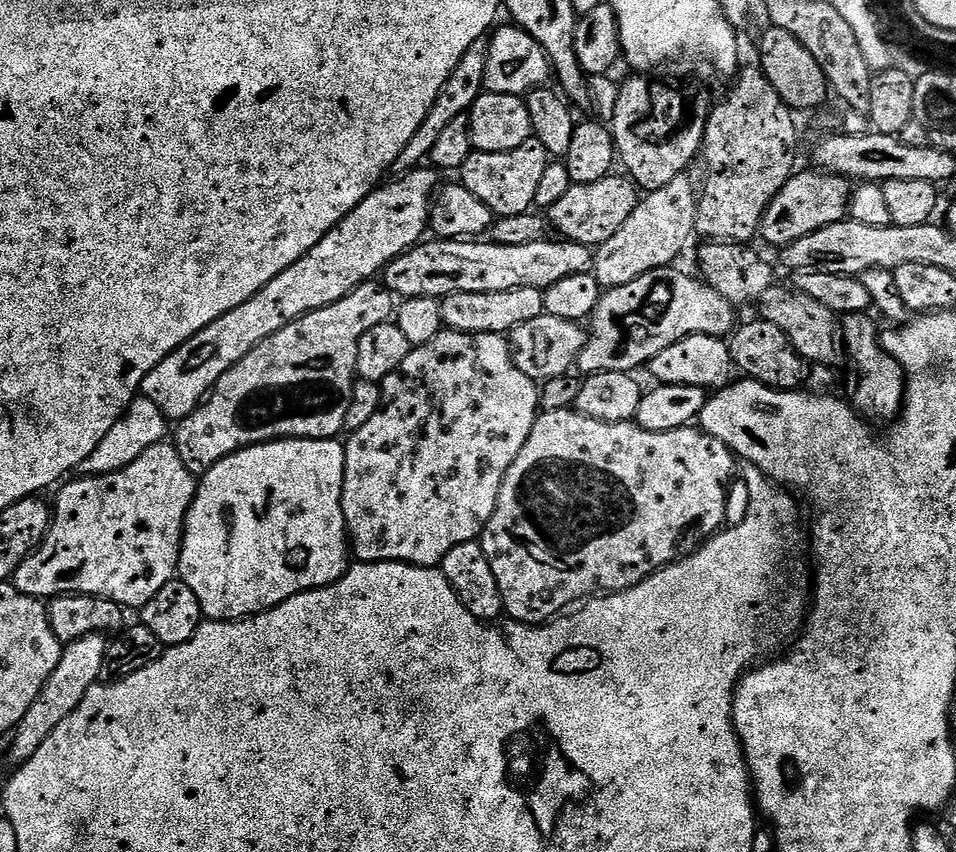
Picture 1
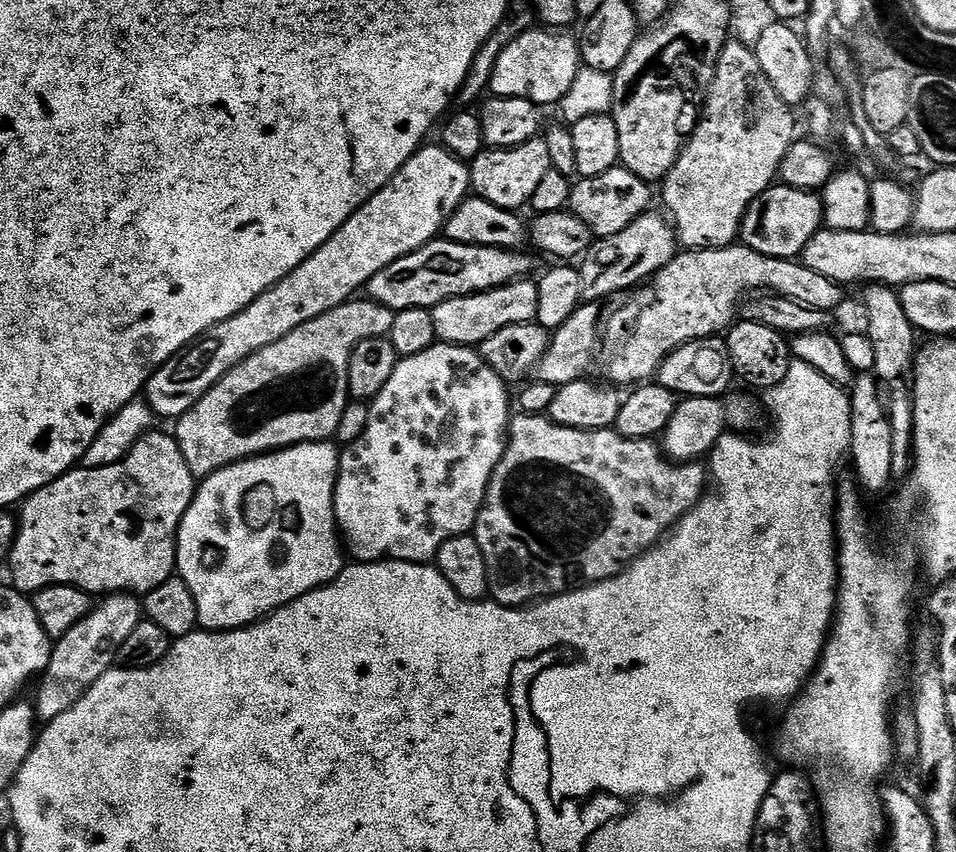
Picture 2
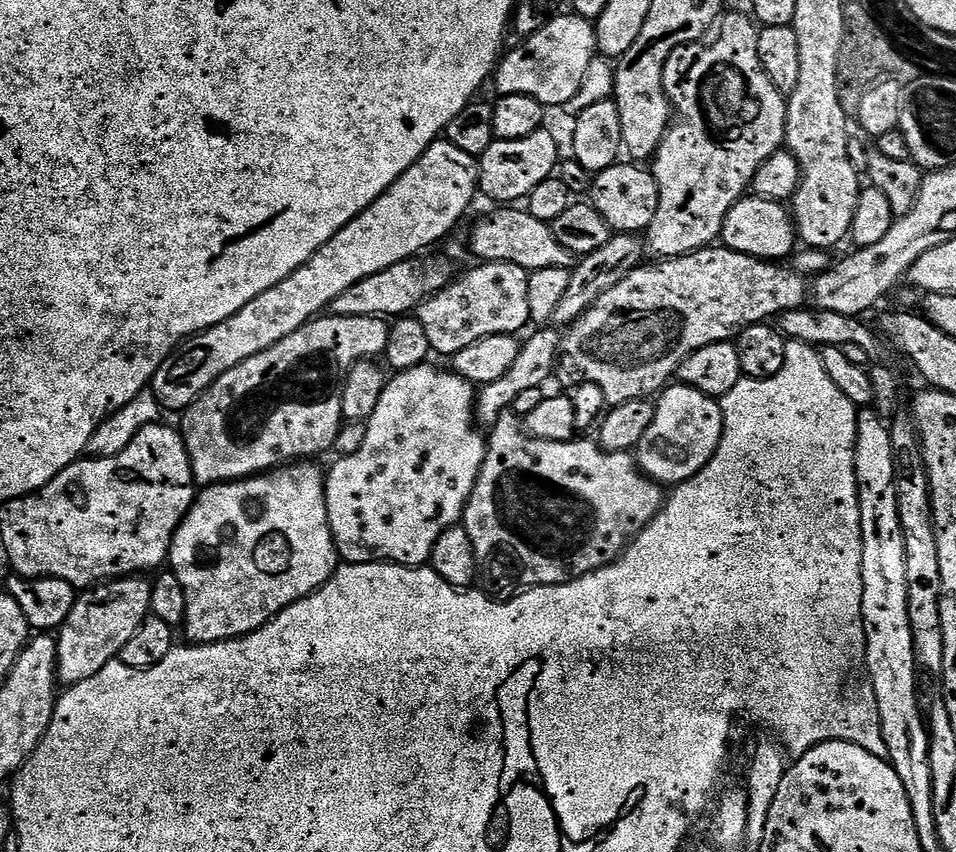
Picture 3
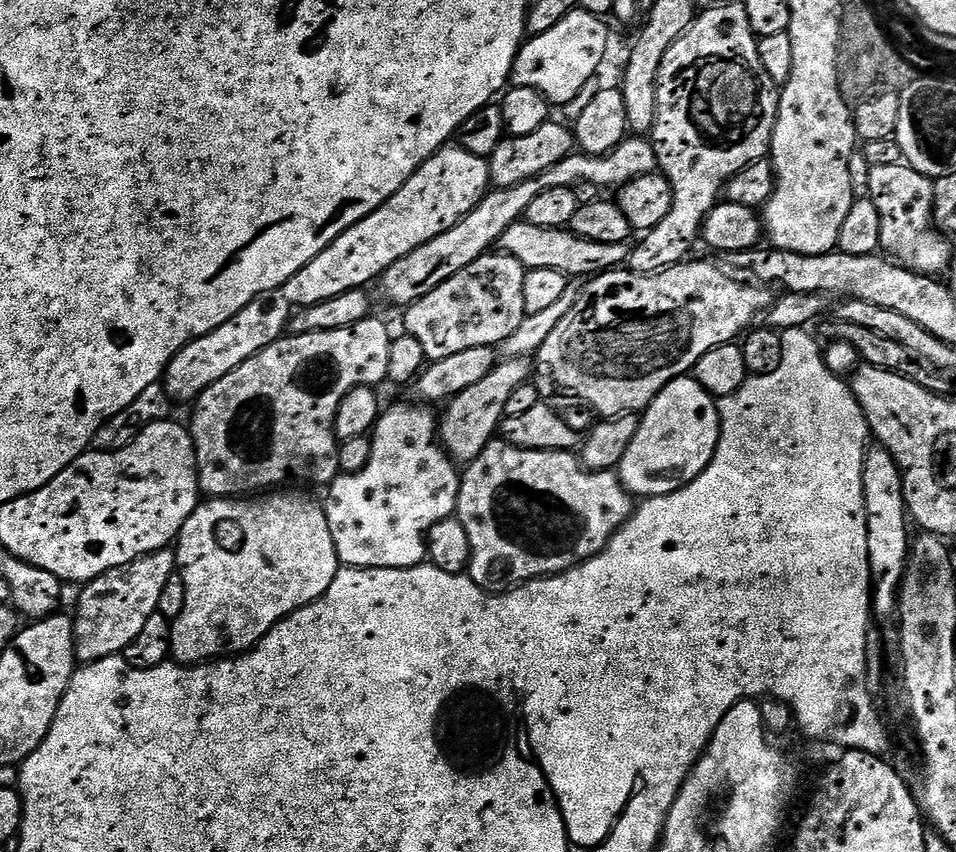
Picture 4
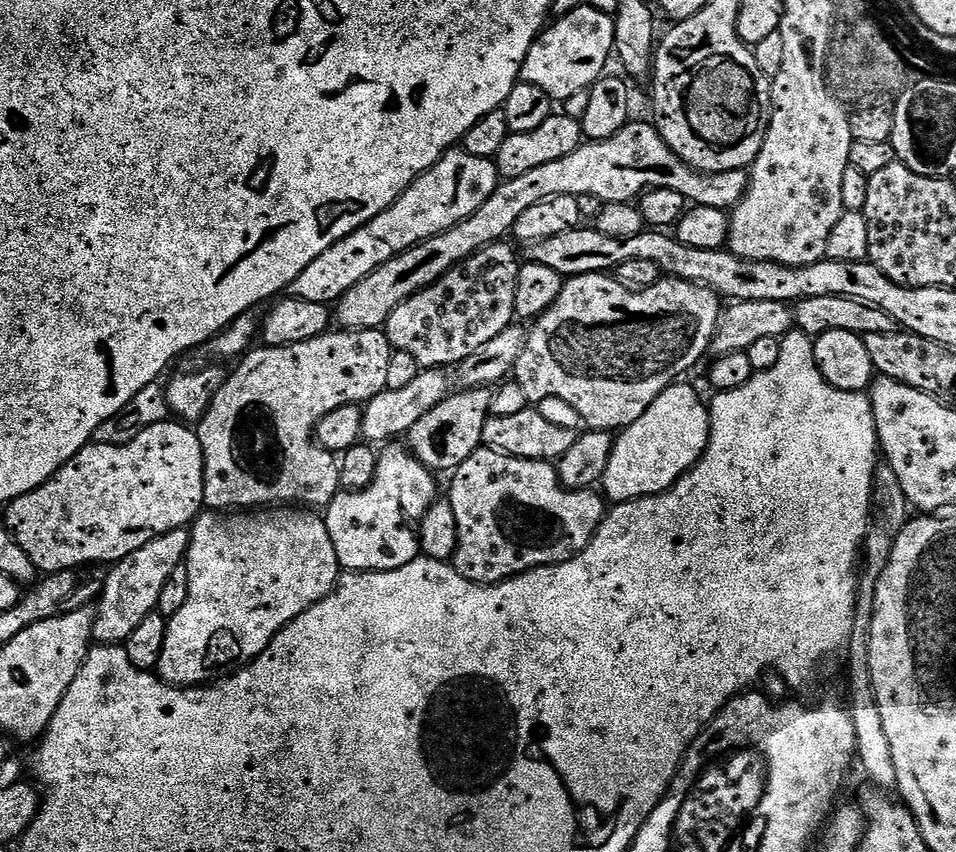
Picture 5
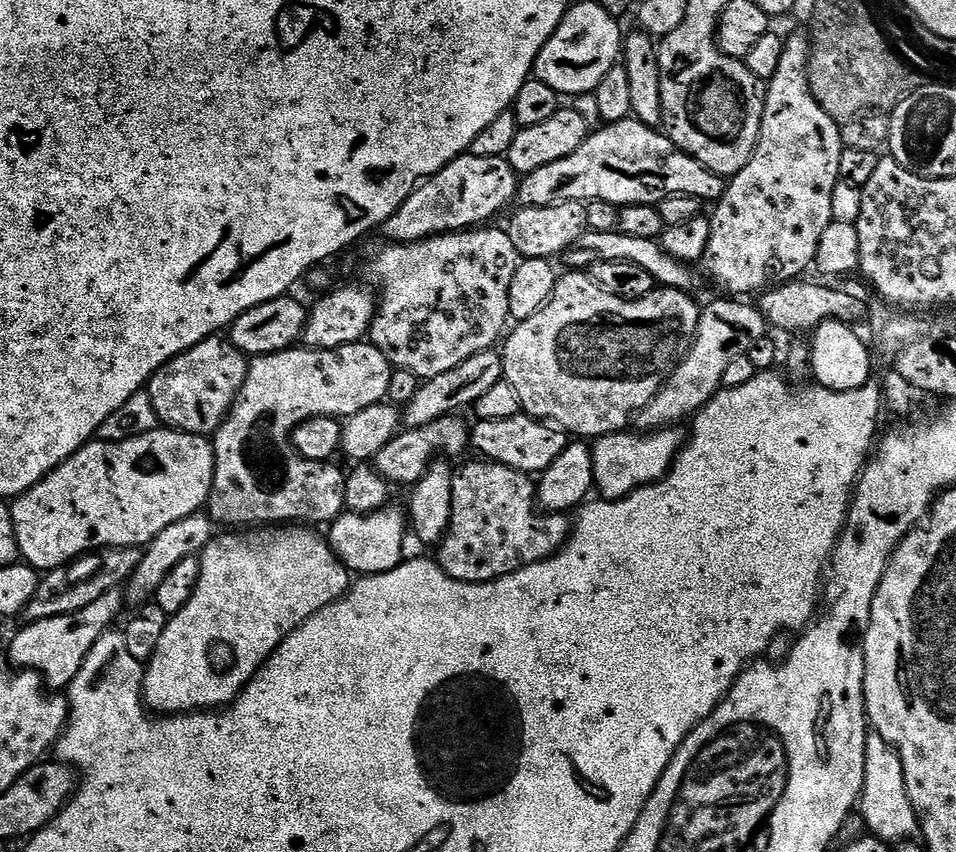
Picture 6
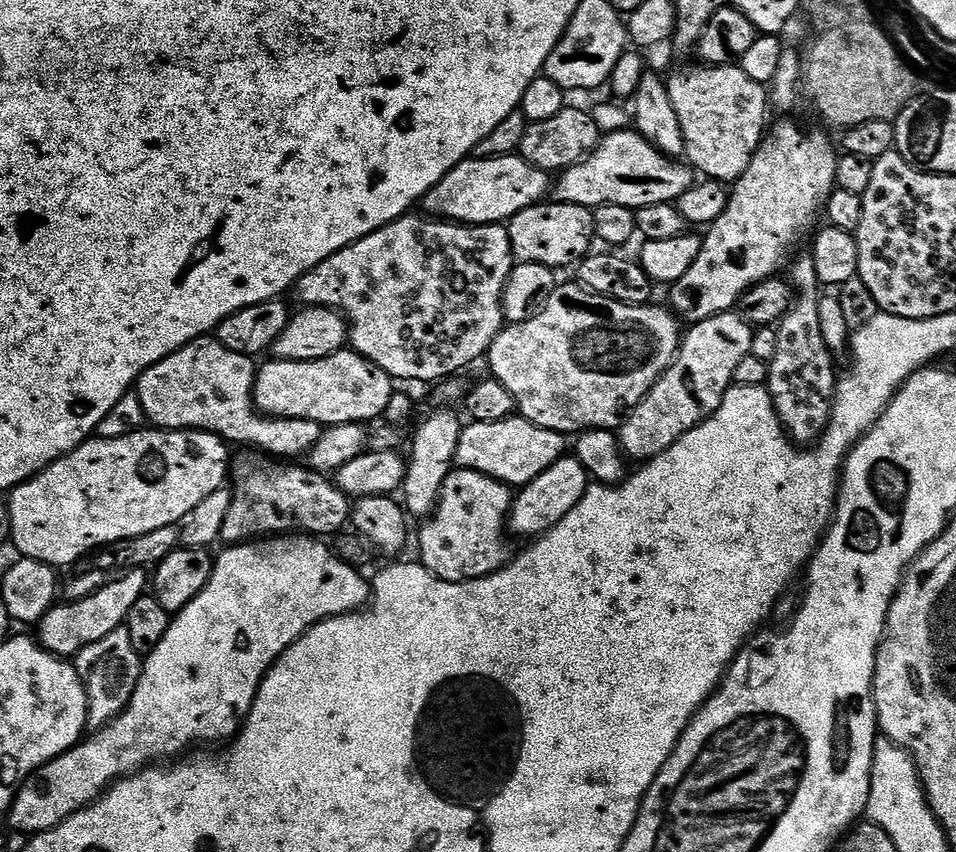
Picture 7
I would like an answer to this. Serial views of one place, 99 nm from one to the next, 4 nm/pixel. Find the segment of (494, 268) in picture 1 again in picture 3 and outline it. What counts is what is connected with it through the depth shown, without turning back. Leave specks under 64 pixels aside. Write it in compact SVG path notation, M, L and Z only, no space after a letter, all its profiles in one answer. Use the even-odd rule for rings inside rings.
M428 256L398 262L382 274L370 274L362 282L354 282L350 290L334 298L330 312L334 316L379 316L381 318L399 318L412 313L435 292L451 284L454 279L452 264L444 256Z

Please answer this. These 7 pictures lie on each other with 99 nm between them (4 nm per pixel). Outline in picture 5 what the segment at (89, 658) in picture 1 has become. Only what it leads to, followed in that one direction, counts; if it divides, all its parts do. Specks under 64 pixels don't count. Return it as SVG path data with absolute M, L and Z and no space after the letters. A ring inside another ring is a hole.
M187 527L175 528L134 550L126 558L116 561L108 568L108 578L98 603L95 605L96 621L92 639L100 646L120 646L134 634L138 622L156 611L158 598L166 578L185 563L188 554L190 532Z

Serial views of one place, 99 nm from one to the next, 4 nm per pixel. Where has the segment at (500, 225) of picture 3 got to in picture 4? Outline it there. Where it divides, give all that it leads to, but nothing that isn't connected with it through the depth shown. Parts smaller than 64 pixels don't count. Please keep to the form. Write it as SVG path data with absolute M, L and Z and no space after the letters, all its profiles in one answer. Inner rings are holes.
M523 218L516 224L511 224L506 234L502 234L498 248L504 255L518 258L518 262L522 262L526 270L558 270L569 278L591 278L602 272L619 269L627 261L630 251L628 244L606 246L600 242L578 238L571 230L534 226Z

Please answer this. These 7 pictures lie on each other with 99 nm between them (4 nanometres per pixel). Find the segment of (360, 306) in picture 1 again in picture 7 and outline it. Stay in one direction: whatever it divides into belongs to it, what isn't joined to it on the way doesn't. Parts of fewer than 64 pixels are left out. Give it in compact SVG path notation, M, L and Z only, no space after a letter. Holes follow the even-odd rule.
M341 350L314 362L290 362L269 359L269 364L260 364L256 374L256 406L265 416L285 420L313 420L322 426L333 424L364 424L368 420L379 421L394 391L394 381L381 368L351 350ZM248 454L235 461L234 476L240 481L234 484L230 510L226 522L222 522L220 540L225 545L243 544L257 538L268 538L273 534L311 534L317 538L329 538L340 532L350 520L350 500L325 473L314 472L307 466L301 468L275 468L273 461L264 454Z

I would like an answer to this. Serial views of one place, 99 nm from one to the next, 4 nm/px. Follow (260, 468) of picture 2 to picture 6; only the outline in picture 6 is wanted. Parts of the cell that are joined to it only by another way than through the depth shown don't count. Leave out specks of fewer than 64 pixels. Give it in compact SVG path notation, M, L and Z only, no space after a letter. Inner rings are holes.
M260 526L255 530L228 530L225 536L213 535L211 542L200 553L200 577L198 590L194 590L194 598L186 602L186 606L177 616L171 617L166 626L166 634L158 642L158 650L154 650L152 659L144 668L144 697L145 705L156 714L183 714L201 710L219 710L232 703L240 691L254 678L254 674L267 662L270 654L292 633L306 618L318 614L328 604L339 600L350 587L350 573L341 560L332 552L332 546L319 531L308 526Z

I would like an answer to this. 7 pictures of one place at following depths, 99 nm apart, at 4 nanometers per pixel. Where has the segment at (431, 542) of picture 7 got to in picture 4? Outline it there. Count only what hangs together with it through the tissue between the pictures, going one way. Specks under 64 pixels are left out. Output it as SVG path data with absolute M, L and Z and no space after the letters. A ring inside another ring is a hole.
M493 438L482 454L463 469L460 477L455 519L462 522L466 538L470 538L472 557L466 575L485 592L499 594L529 580L569 572L591 556L597 556L633 511L633 497L615 471L590 472L572 450L526 450Z

